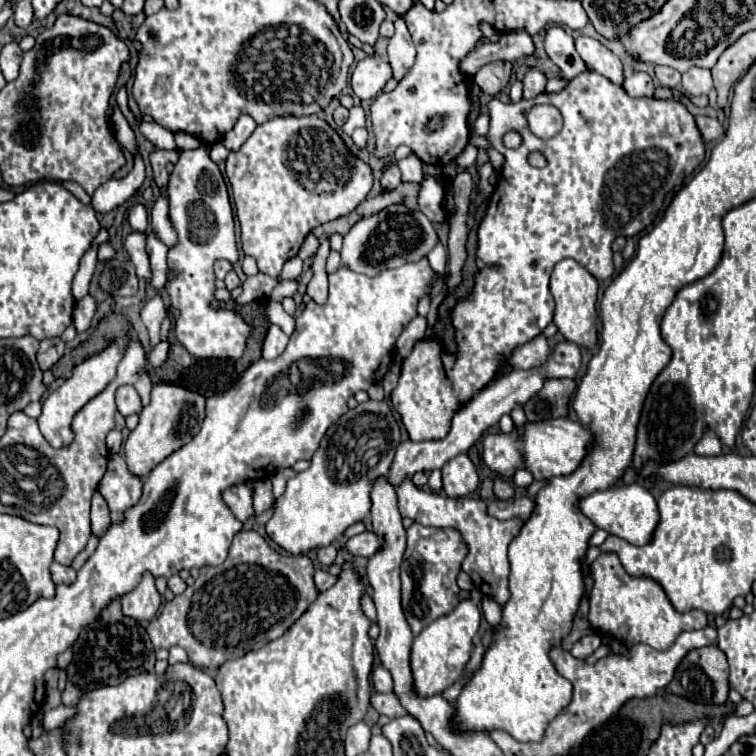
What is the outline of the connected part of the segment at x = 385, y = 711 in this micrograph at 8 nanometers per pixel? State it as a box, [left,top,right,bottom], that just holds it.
[371,691,409,717]

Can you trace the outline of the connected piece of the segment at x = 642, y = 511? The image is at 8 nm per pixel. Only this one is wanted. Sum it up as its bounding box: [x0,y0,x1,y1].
[579,483,659,545]

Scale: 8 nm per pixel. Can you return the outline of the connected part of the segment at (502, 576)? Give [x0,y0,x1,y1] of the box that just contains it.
[397,481,523,605]

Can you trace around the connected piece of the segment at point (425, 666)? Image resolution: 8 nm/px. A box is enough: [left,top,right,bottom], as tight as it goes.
[411,595,481,697]

